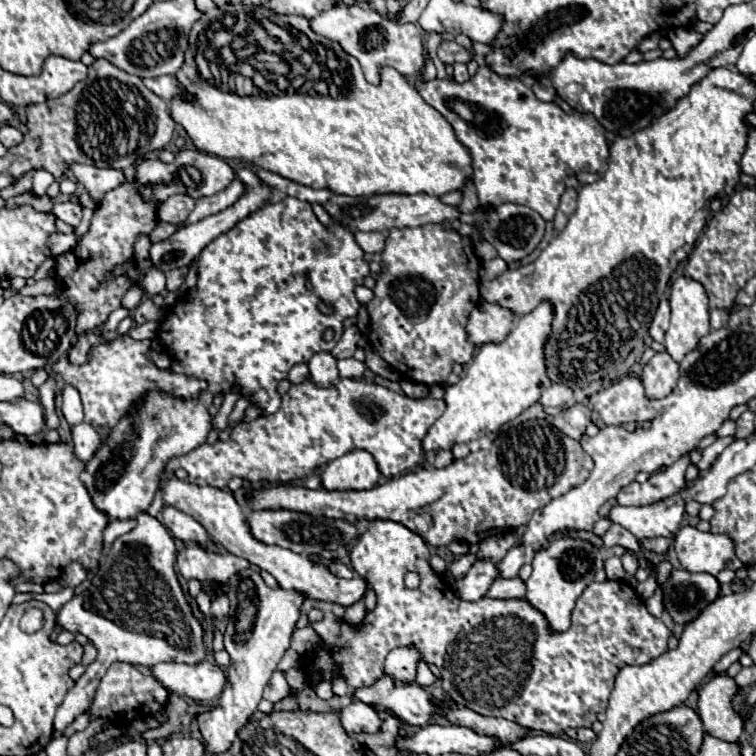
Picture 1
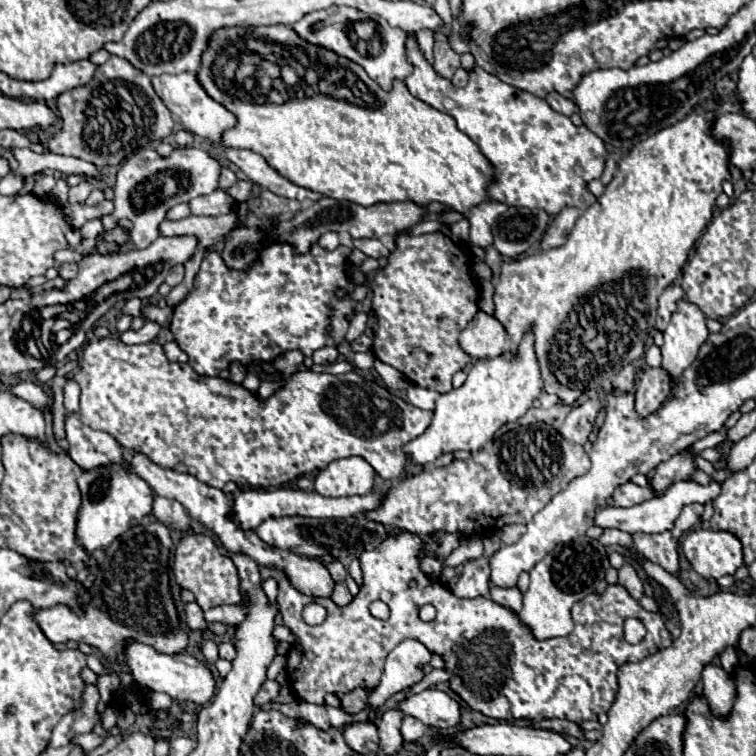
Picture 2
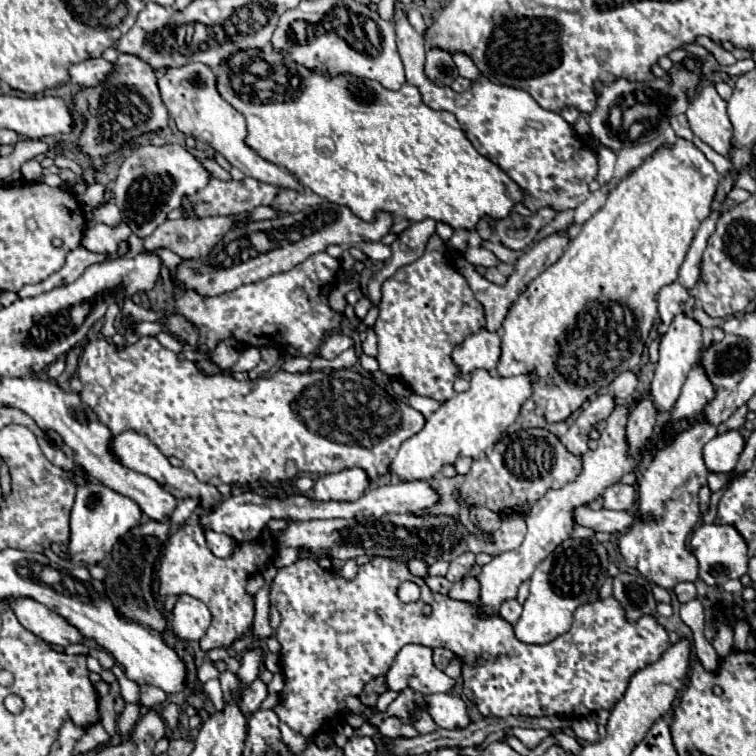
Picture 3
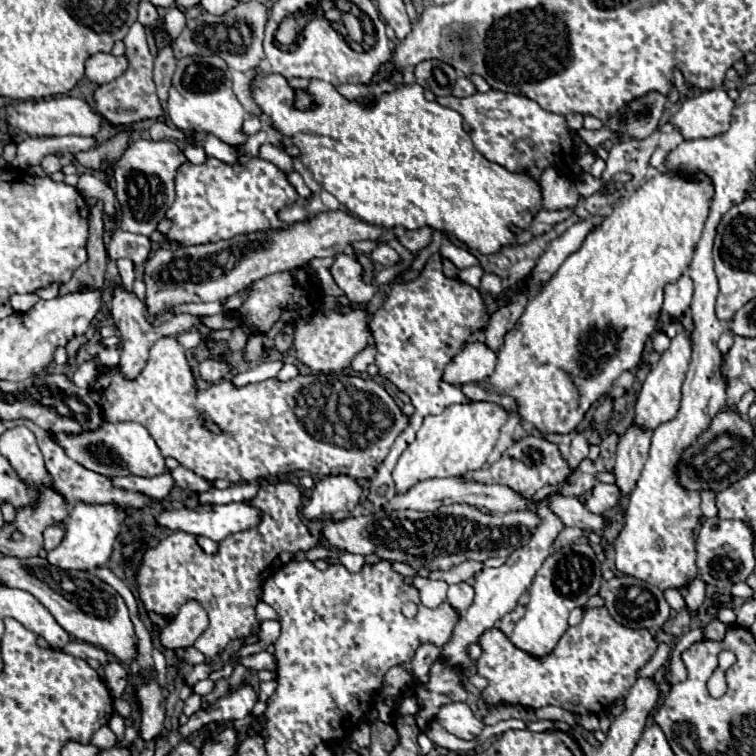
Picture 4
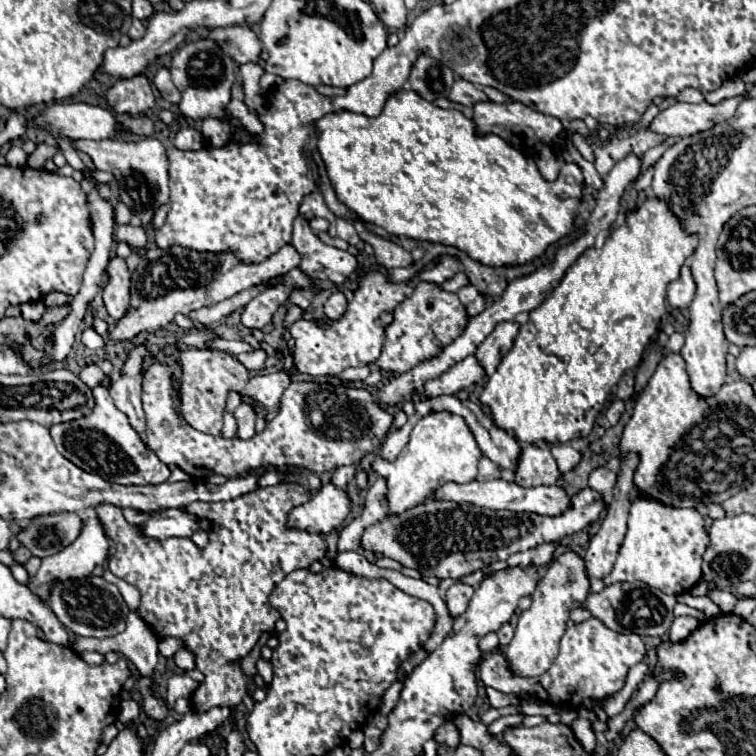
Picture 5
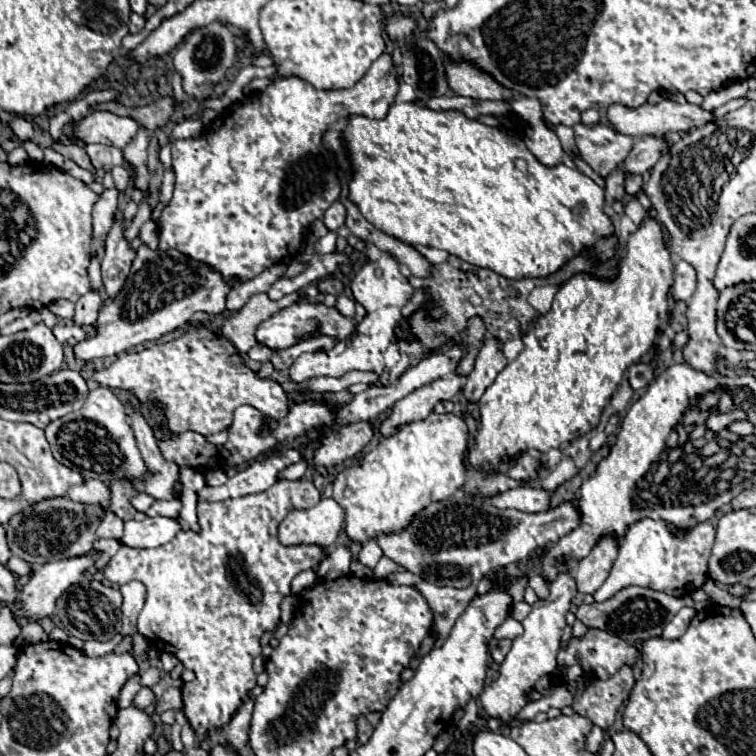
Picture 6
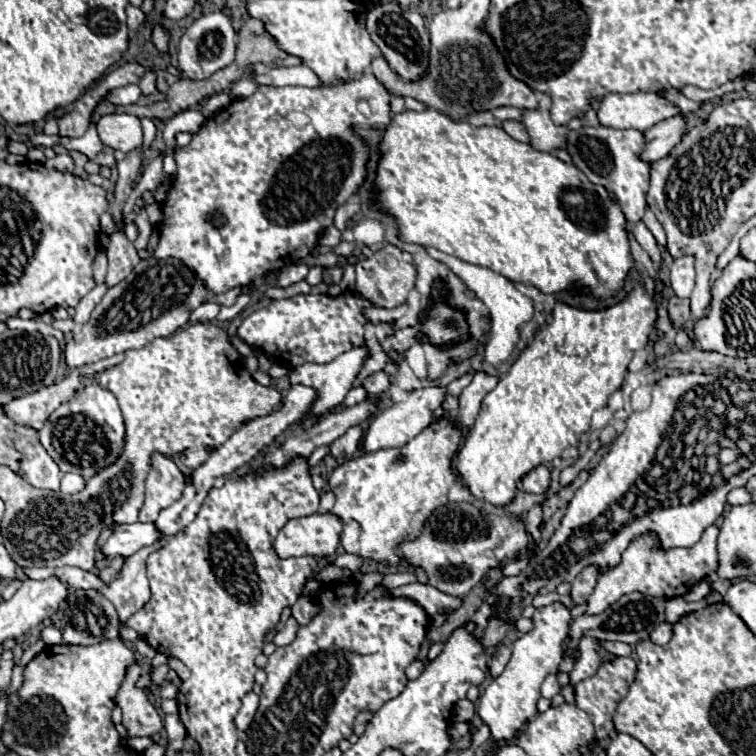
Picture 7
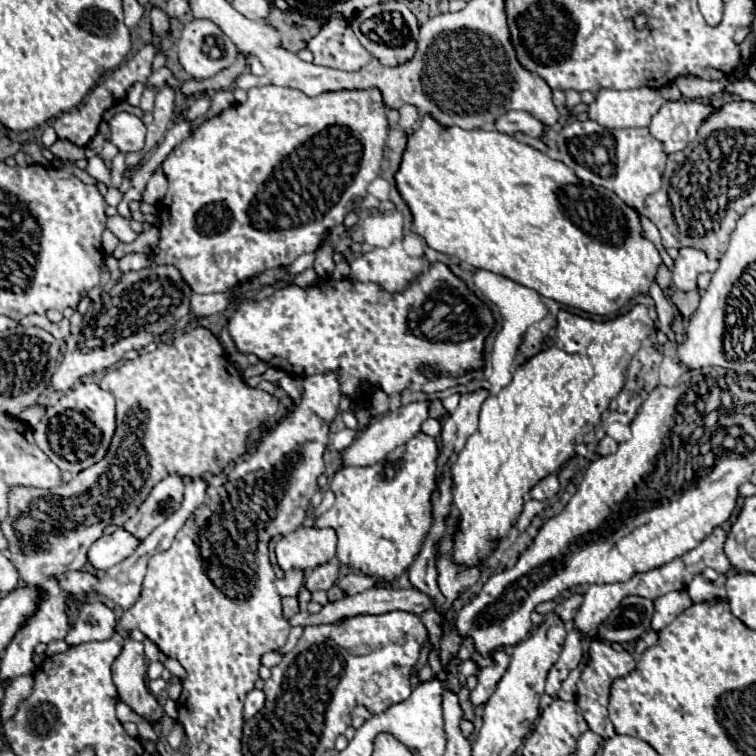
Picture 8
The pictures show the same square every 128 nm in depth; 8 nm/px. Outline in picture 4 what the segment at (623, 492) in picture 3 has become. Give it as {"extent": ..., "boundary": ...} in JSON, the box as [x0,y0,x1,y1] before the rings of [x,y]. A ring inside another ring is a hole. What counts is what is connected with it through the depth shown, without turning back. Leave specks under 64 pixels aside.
{"extent":[584,482,620,516],"boundary":[[[598,482],[584,502],[586,510],[600,516],[618,508],[618,504],[620,504],[620,494],[618,494],[616,484],[604,484],[604,482]]]}

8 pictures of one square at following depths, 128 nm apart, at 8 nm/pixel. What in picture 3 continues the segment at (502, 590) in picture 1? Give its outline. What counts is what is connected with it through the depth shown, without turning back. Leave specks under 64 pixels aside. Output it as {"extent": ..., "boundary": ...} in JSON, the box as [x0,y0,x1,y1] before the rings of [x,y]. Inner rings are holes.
{"extent":[498,600,522,624],"boundary":[[[508,600],[508,602],[504,602],[502,604],[502,608],[500,608],[500,612],[498,612],[508,624],[516,624],[518,622],[518,618],[520,618],[520,614],[522,614],[522,606],[516,602],[516,600]]]}

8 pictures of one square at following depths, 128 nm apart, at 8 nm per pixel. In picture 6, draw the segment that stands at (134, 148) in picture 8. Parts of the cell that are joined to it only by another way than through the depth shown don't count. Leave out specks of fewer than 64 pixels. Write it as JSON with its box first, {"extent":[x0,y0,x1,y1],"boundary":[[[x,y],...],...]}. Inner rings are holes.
{"extent":[74,112,138,148],"boundary":[[[90,112],[86,118],[74,124],[74,136],[88,144],[108,144],[124,148],[138,132],[138,124],[132,118],[116,116],[112,112]]]}

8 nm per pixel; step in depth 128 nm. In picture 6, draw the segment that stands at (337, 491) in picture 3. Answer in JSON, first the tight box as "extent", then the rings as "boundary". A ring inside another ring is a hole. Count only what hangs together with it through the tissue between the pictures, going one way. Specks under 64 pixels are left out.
{"extent":[278,498,344,548],"boundary":[[[322,498],[316,508],[294,510],[282,524],[278,540],[282,546],[316,544],[328,548],[336,542],[344,524],[344,510],[332,498]]]}

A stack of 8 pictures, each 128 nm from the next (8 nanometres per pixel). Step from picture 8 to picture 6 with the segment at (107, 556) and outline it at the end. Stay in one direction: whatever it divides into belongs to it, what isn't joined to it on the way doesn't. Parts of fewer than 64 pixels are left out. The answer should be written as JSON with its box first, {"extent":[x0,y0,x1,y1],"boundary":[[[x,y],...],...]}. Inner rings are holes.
{"extent":[120,518,182,548],"boundary":[[[144,518],[142,522],[128,520],[124,524],[124,536],[120,538],[122,544],[130,548],[156,548],[170,542],[182,530],[176,518]]]}

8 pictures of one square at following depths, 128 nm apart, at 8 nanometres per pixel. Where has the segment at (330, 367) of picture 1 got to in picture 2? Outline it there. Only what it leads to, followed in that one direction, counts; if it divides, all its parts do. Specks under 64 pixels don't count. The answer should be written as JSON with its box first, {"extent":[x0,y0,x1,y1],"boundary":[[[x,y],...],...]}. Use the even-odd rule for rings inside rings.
{"extent":[312,346,338,364],"boundary":[[[326,346],[326,348],[320,348],[314,352],[312,360],[316,364],[334,364],[338,358],[338,348],[336,346]]]}

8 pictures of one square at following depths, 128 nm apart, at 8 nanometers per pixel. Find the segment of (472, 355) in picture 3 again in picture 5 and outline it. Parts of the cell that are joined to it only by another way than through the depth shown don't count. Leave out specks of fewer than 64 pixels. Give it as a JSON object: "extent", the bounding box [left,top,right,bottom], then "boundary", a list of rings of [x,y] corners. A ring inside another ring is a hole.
{"extent":[422,356,484,398],"boundary":[[[468,356],[460,364],[454,364],[452,368],[448,368],[448,372],[438,376],[436,380],[428,380],[428,384],[424,384],[422,388],[422,396],[424,398],[438,398],[444,394],[452,396],[476,384],[482,376],[484,376],[484,370],[478,366],[476,358]]]}

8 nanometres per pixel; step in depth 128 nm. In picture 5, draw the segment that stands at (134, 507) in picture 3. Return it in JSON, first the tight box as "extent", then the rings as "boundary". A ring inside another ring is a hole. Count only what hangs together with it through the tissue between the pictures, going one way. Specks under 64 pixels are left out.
{"extent":[28,518,108,602],"boundary":[[[88,518],[84,522],[84,528],[82,528],[82,532],[80,532],[80,536],[76,538],[74,544],[70,544],[68,548],[60,550],[54,556],[48,556],[48,558],[42,560],[42,566],[36,572],[36,576],[30,578],[28,588],[40,600],[46,602],[48,596],[50,596],[50,590],[52,590],[52,586],[56,582],[64,582],[64,580],[70,580],[70,578],[84,578],[84,576],[88,576],[94,570],[94,566],[98,566],[98,564],[102,564],[106,560],[106,556],[108,556],[108,538],[104,534],[104,528],[102,528],[102,524],[96,518]]]}

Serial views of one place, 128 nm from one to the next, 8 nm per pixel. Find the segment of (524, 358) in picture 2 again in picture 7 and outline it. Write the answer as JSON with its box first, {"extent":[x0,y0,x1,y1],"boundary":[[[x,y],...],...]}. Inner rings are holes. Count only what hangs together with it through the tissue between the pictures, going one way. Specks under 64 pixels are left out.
{"extent":[328,420,460,566],"boundary":[[[440,420],[424,428],[404,448],[390,448],[372,456],[360,454],[332,472],[328,484],[336,496],[336,504],[330,512],[344,524],[340,544],[348,554],[388,566],[402,562],[398,546],[416,540],[432,512],[446,504],[448,490],[456,482],[450,460],[460,436],[458,428]]]}

